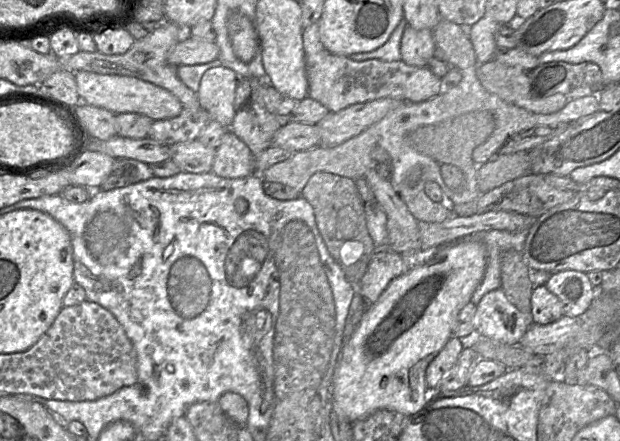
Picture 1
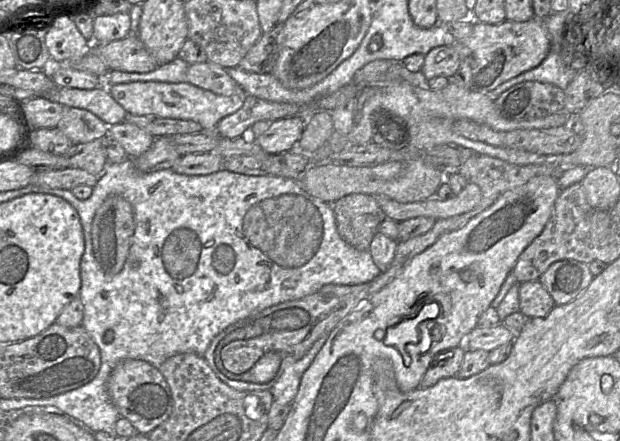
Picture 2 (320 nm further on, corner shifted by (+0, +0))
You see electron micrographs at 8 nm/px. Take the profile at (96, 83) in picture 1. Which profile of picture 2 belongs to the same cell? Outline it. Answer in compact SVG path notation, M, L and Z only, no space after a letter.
M130 81L108 85L108 90L114 100L129 113L135 115L153 114L163 118L193 120L203 127L203 131L210 132L215 131L215 127L221 119L235 113L243 106L245 96L243 92L237 92L230 96L218 95L211 91L197 87L187 81L179 83L161 81Z

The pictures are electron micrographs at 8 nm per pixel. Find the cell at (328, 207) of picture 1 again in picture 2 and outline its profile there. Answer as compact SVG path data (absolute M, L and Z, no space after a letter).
M353 193L332 203L337 231L341 238L358 250L369 250L378 226L386 218L370 194Z

